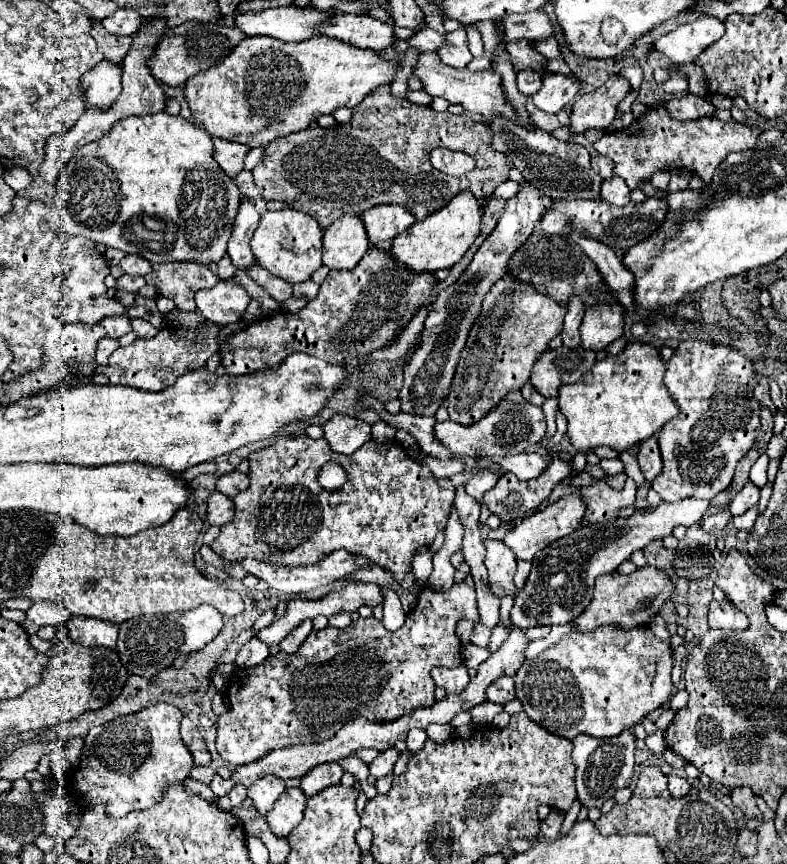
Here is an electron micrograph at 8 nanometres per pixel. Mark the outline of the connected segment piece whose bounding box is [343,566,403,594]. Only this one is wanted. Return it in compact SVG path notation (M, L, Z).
M373 566L373 568L361 568L361 570L357 570L357 572L353 572L351 576L347 576L347 578L343 578L343 580L347 580L347 582L351 582L351 580L359 580L359 582L375 582L375 584L379 584L379 586L385 586L385 588L389 588L389 590L393 590L395 594L401 594L401 584L395 580L395 576L391 574L391 572L387 572L387 570L383 570L383 568L379 568L379 566Z

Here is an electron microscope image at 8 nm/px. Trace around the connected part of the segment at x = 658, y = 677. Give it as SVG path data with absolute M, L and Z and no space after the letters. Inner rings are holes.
M607 624L593 632L573 632L563 636L537 658L523 662L515 674L515 696L523 704L523 712L555 736L563 736L567 740L573 740L579 734L595 738L619 736L623 730L639 724L649 712L661 708L673 692L671 652L671 646L661 642L649 626L623 630Z

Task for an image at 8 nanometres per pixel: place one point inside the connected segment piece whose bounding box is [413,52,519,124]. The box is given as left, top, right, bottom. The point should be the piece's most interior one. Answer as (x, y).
(480, 92)

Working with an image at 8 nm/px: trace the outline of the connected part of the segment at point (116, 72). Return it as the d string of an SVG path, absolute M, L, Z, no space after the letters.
M99 62L93 70L81 78L83 100L87 108L107 110L121 94L121 66L111 62Z

